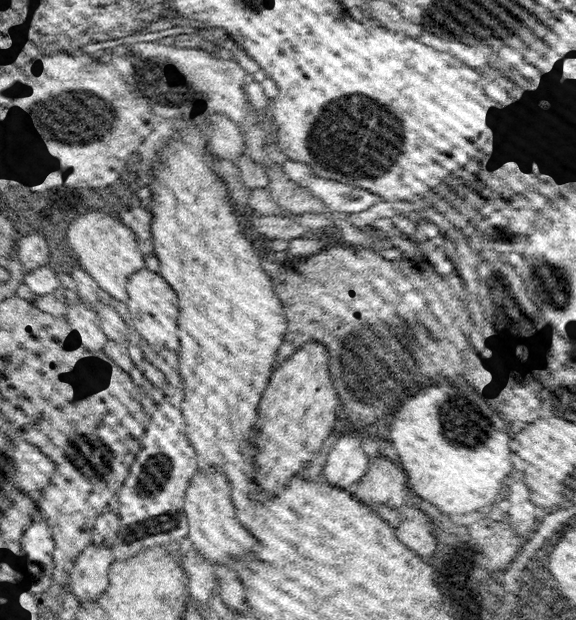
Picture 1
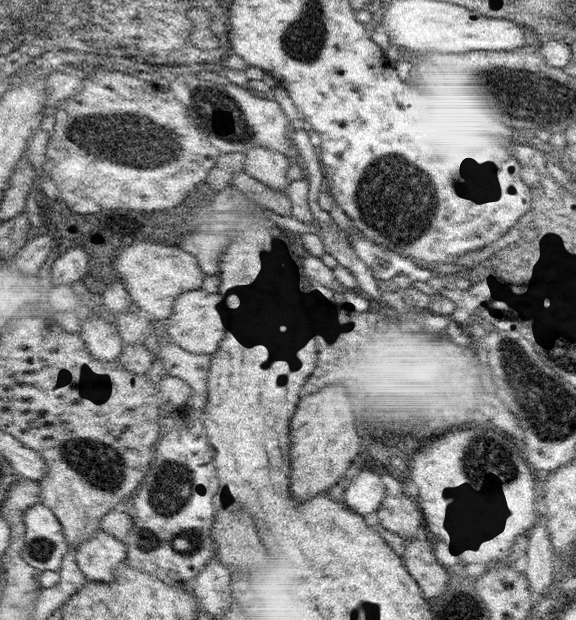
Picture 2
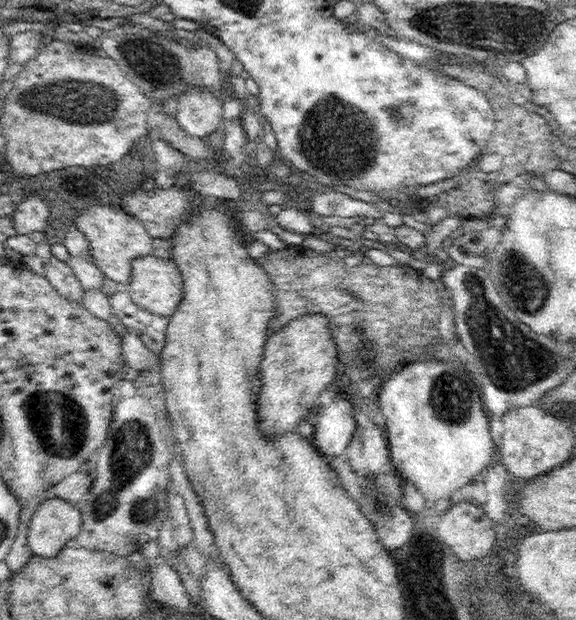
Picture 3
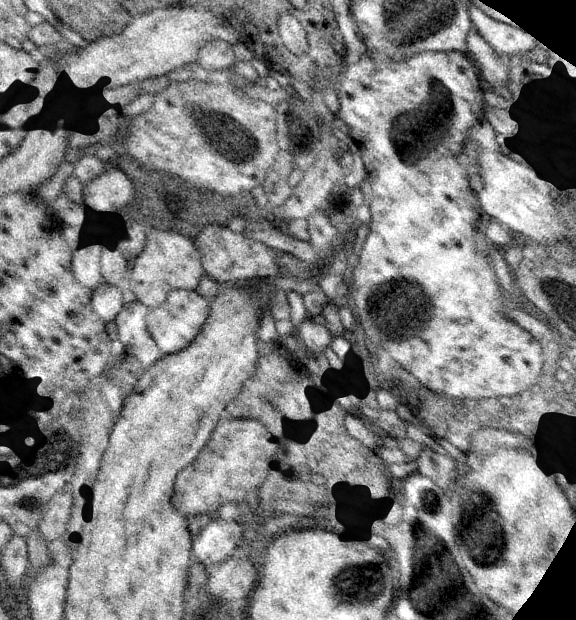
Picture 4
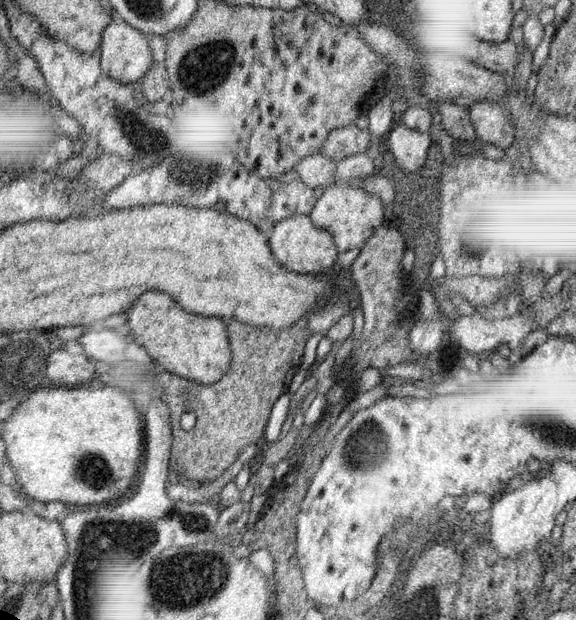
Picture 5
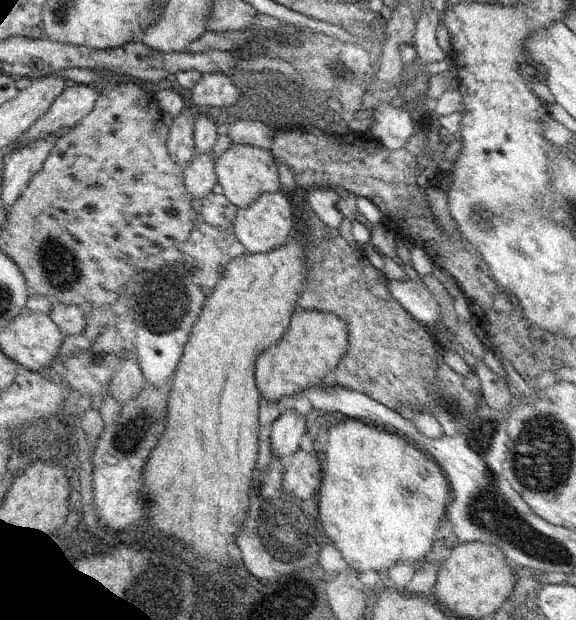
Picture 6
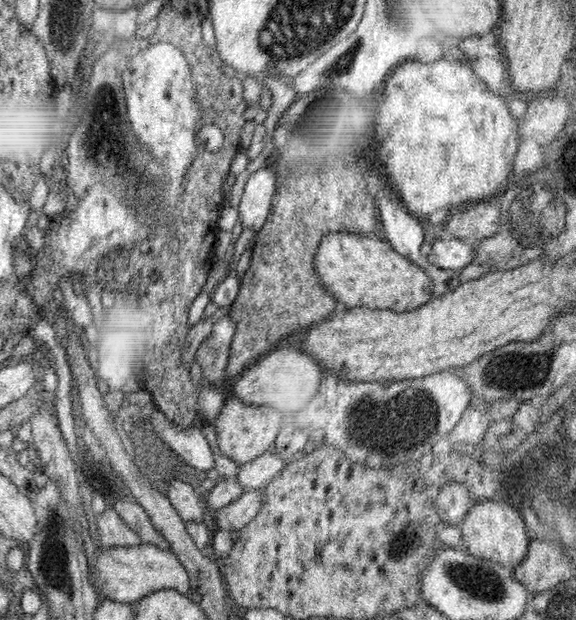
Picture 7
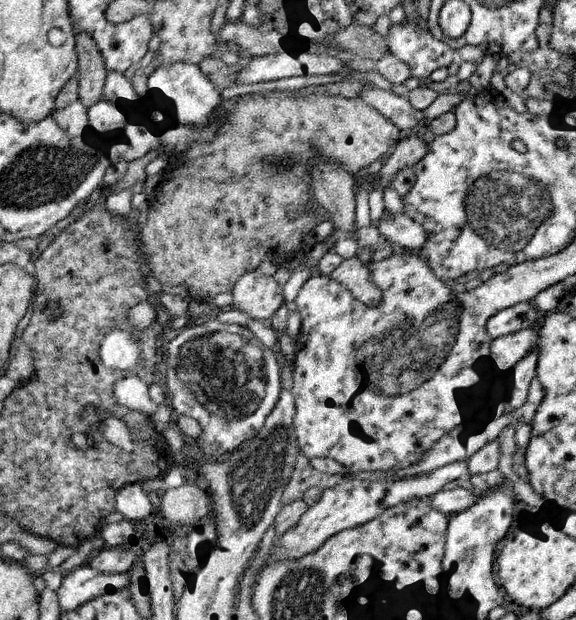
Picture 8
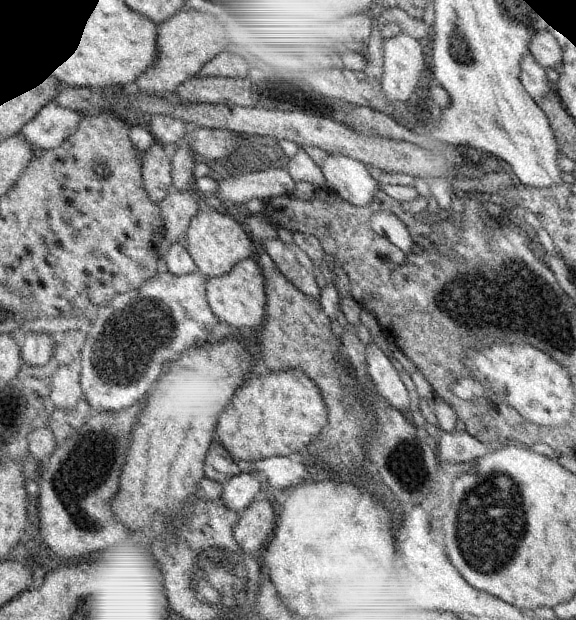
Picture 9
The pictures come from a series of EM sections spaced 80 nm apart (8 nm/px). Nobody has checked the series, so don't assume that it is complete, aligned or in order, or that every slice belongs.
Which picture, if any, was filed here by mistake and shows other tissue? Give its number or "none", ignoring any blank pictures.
8

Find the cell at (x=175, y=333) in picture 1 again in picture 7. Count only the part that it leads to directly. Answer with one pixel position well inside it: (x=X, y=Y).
(x=285, y=378)

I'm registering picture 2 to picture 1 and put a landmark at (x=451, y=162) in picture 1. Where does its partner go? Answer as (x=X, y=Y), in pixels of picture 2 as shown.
(x=477, y=243)

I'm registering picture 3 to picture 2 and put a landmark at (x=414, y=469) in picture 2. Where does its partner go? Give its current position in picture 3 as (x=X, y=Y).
(x=385, y=405)

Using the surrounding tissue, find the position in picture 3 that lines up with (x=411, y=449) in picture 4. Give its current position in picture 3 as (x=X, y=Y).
(x=437, y=246)

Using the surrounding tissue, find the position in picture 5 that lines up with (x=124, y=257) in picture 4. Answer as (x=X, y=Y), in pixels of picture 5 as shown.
(x=353, y=174)

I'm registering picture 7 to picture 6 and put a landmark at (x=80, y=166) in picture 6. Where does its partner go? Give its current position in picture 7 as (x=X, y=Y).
(x=310, y=581)

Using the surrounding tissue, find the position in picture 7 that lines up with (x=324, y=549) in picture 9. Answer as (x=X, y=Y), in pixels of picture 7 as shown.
(x=439, y=141)

